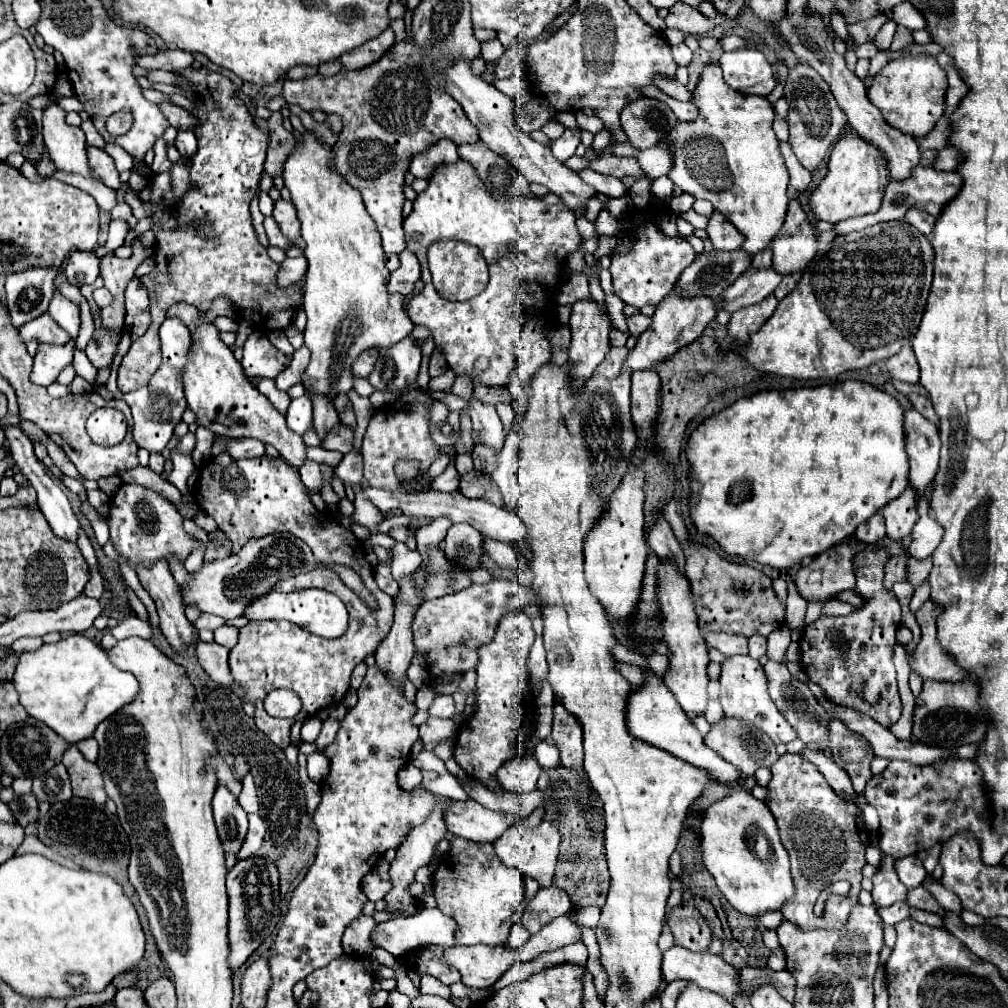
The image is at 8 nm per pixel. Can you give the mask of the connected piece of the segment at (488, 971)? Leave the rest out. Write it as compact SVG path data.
M544 927L535 935L531 935L526 945L520 947L518 951L508 949L508 945L500 945L500 947L484 947L484 945L460 947L460 945L452 945L452 947L444 949L444 961L448 963L448 967L454 967L454 969L460 971L464 985L468 985L472 989L480 989L480 987L494 985L514 963L530 961L540 953L544 953Z

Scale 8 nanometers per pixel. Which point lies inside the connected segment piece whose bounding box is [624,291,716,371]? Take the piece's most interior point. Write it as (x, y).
(677, 320)

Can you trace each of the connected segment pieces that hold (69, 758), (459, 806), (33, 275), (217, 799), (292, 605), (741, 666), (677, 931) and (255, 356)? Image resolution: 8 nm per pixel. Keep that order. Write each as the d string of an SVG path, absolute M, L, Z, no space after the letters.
M68 745L62 763L68 769L68 775L72 779L72 791L76 797L86 797L92 799L94 803L108 801L108 795L104 791L104 779L98 765L86 761L76 745Z
M472 799L454 801L444 817L450 833L476 843L494 843L514 821L514 815L490 811Z
M28 269L6 277L6 307L14 327L46 313L58 269Z
M218 785L214 793L212 809L214 809L214 821L216 821L216 829L218 829L218 837L222 841L224 853L226 855L232 853L234 857L238 857L238 851L248 831L246 811L240 807L236 797L222 785Z
M302 589L302 591L294 591L294 593L278 593L278 591L270 591L268 595L258 597L248 611L244 613L244 617L248 619L286 619L290 623L300 625L302 629L308 629L314 635L320 637L340 637L344 635L346 627L348 627L348 611L344 607L344 603L334 595L328 593L324 589Z
M732 655L722 661L722 673L720 673L720 703L724 709L724 717L728 719L740 719L748 721L750 725L758 727L774 743L788 743L796 739L796 731L790 727L790 723L782 717L782 713L772 703L768 689L766 689L766 675L762 671L762 665L754 661L750 655Z
M682 901L676 909L670 911L666 921L674 933L676 945L692 951L708 951L712 943L712 929L692 903Z
M250 333L244 343L242 369L248 377L268 377L274 379L280 371L286 369L290 359L280 353L264 333Z

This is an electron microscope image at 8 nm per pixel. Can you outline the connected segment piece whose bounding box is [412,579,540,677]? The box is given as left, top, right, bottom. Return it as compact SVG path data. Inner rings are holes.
M494 579L486 585L470 585L458 593L424 601L412 621L416 653L424 655L424 667L432 677L442 673L466 673L476 667L476 649L494 637L498 621L506 613L526 609L530 605L540 607L540 599L536 599L532 585L522 585L510 579Z

